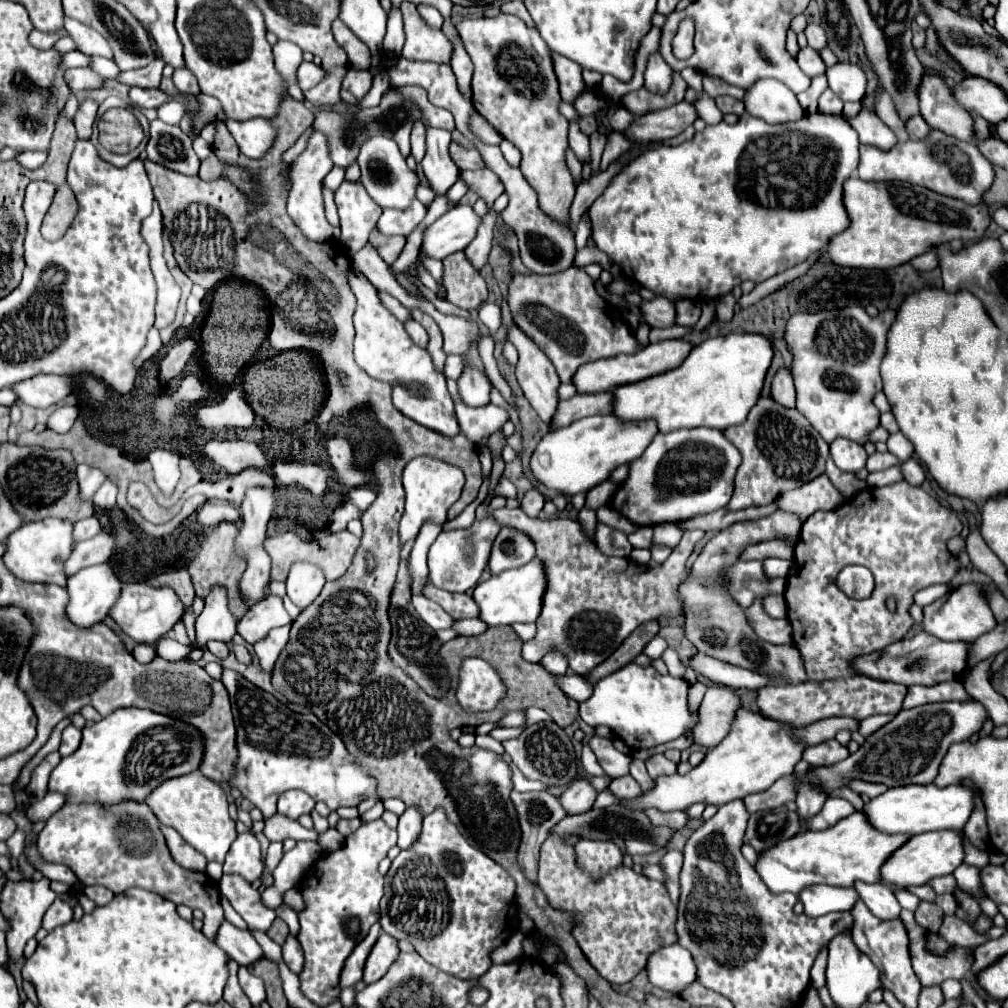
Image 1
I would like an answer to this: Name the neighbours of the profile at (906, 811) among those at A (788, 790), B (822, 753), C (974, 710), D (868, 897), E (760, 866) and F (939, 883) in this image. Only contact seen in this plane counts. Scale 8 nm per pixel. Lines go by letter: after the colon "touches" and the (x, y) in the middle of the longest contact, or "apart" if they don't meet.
A: apart
B: apart
C: touches (910, 784)
D: apart
E: touches (878, 829)
F: apart

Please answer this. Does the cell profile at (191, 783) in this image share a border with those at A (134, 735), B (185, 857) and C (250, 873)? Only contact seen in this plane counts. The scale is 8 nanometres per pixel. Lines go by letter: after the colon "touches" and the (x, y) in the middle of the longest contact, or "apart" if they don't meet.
A: touches (166, 780)
B: touches (185, 841)
C: touches (229, 849)

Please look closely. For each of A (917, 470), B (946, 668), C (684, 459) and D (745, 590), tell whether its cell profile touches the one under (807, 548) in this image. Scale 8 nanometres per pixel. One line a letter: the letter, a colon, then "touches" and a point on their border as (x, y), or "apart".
A: touches (913, 484)
B: touches (869, 653)
C: apart
D: touches (786, 586)

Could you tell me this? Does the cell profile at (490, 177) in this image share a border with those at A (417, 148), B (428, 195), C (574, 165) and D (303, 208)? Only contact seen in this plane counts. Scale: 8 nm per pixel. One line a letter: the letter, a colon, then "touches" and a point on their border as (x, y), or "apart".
A: apart
B: apart
C: apart
D: apart

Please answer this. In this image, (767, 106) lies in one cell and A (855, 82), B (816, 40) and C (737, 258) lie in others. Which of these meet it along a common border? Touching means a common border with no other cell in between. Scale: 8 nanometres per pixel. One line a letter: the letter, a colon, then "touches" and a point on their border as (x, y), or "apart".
A: apart
B: apart
C: touches (771, 123)

